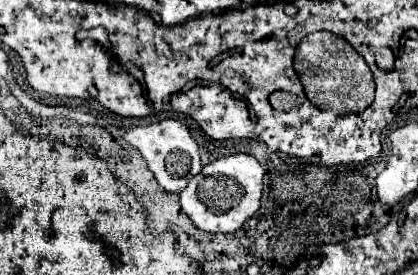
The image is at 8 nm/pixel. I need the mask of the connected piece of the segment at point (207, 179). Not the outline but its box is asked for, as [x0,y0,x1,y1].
[181,153,263,233]

